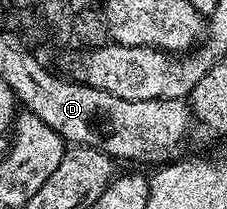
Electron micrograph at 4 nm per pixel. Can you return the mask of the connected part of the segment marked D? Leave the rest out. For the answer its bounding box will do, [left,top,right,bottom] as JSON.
[34,74,193,162]

